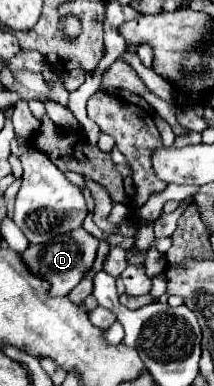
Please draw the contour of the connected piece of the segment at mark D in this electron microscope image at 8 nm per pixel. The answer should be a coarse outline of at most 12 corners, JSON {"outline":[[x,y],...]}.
{"outline":[[85,229],[29,245],[21,259],[65,297],[91,269],[99,239]]}

